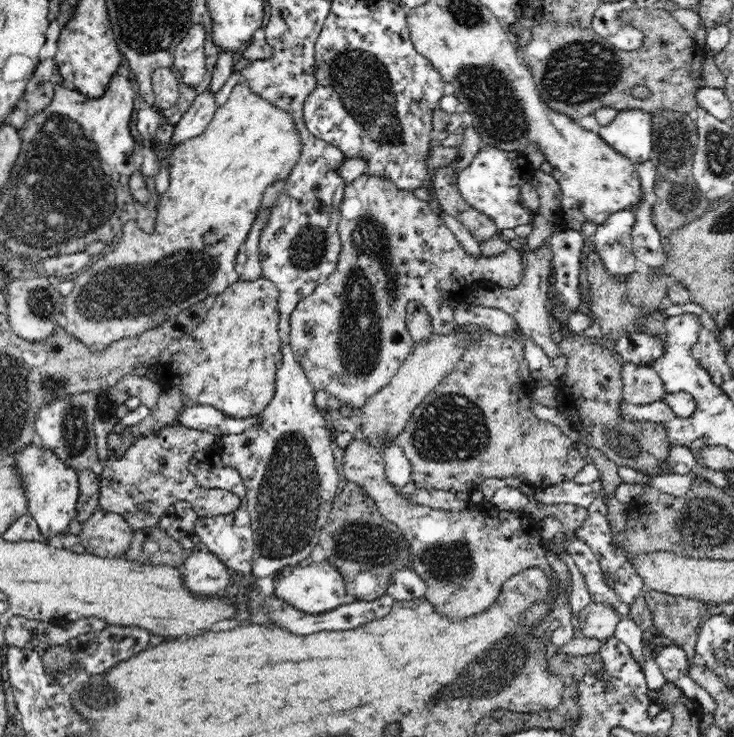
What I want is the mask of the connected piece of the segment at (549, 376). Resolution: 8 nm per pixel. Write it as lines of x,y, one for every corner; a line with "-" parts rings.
522,336
522,339
526,341
524,356
529,364
530,377
536,378
538,387
556,384
556,372
564,374
564,370
566,370
567,358
565,355
562,354
558,358
547,358
530,338

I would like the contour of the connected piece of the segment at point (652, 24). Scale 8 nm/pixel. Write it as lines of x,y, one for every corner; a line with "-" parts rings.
631,8
622,14
622,19
644,33
643,44
638,50
624,51
615,48
592,27
578,27
550,23
539,18
531,28
532,38
520,49
522,62
530,67
532,78
540,97
553,111
580,121
593,114
597,108
612,107
616,110
640,109
651,115
658,110
675,110
697,117
699,106
696,91
703,86
702,63
705,59
704,47
696,43
688,31
669,12
654,8

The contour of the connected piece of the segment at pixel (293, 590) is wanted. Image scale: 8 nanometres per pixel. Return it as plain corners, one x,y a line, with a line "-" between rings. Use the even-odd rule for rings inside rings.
326,559
320,562
311,560
305,565
296,564
288,567
290,567
290,570
287,575
278,573
274,578
273,594
290,606
315,615
334,610
334,608
352,601
352,598
349,598
349,594
346,592
346,583
344,583
342,573

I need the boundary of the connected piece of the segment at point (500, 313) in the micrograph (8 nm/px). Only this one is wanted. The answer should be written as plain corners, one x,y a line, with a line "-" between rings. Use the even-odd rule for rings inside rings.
472,306
470,310
454,310
454,321
458,325
474,323
486,325
496,335
510,337
516,329
517,322
509,314
499,308
487,306

